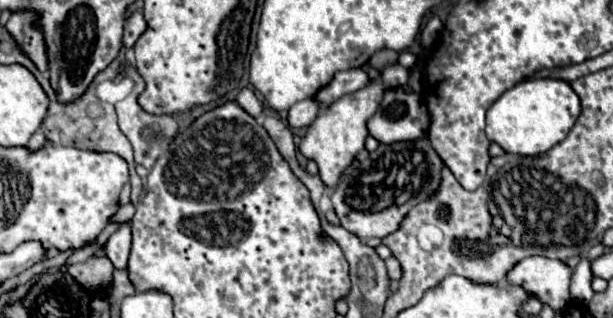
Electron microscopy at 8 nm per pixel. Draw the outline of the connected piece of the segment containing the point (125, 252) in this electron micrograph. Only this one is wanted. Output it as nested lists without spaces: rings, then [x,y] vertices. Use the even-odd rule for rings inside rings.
[[[122,224],[120,230],[116,230],[108,242],[106,242],[106,256],[114,264],[114,268],[124,270],[128,266],[128,256],[130,256],[130,226]]]

